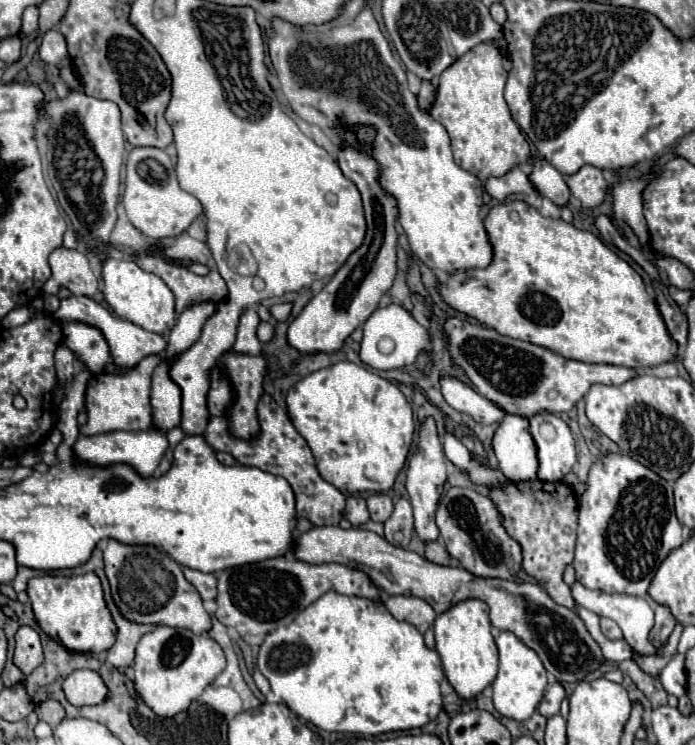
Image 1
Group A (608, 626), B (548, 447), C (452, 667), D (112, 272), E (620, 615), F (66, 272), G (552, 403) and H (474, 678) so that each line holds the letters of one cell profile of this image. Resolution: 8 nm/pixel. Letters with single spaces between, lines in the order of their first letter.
A
B
C H
D
E
F
G

